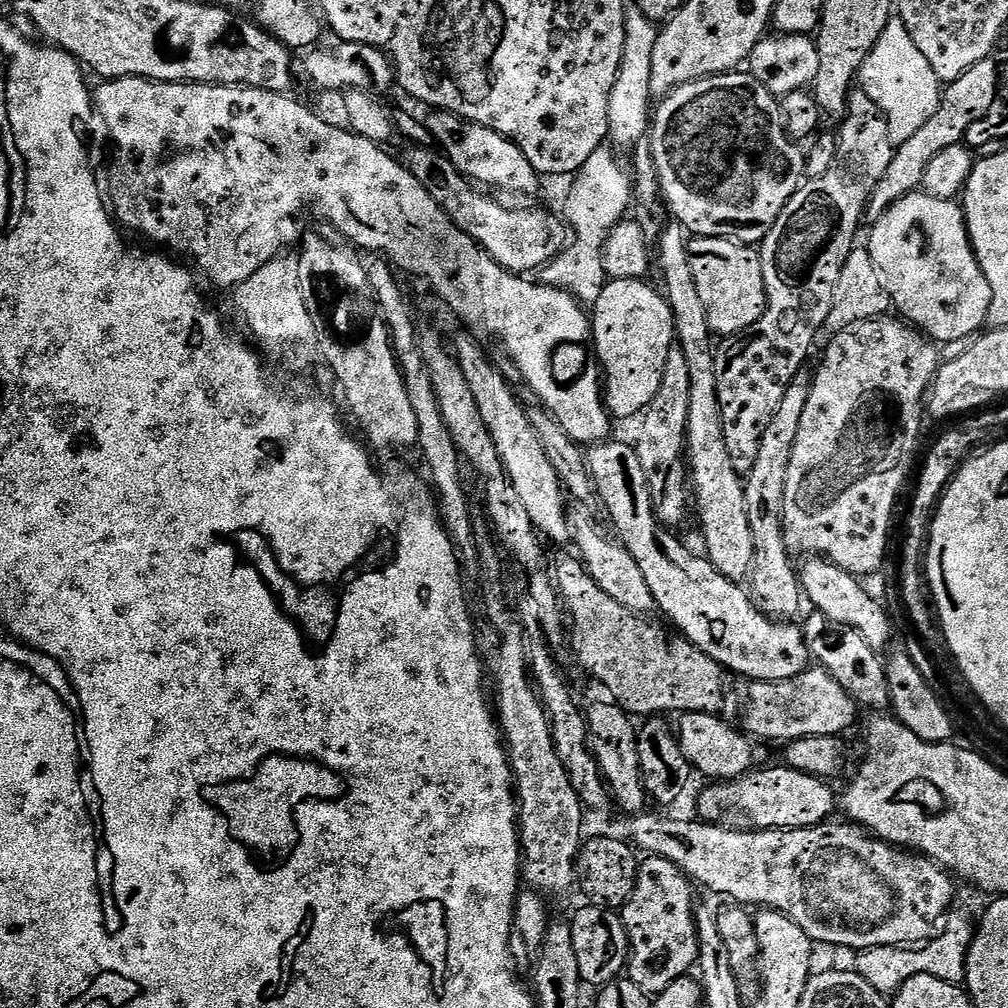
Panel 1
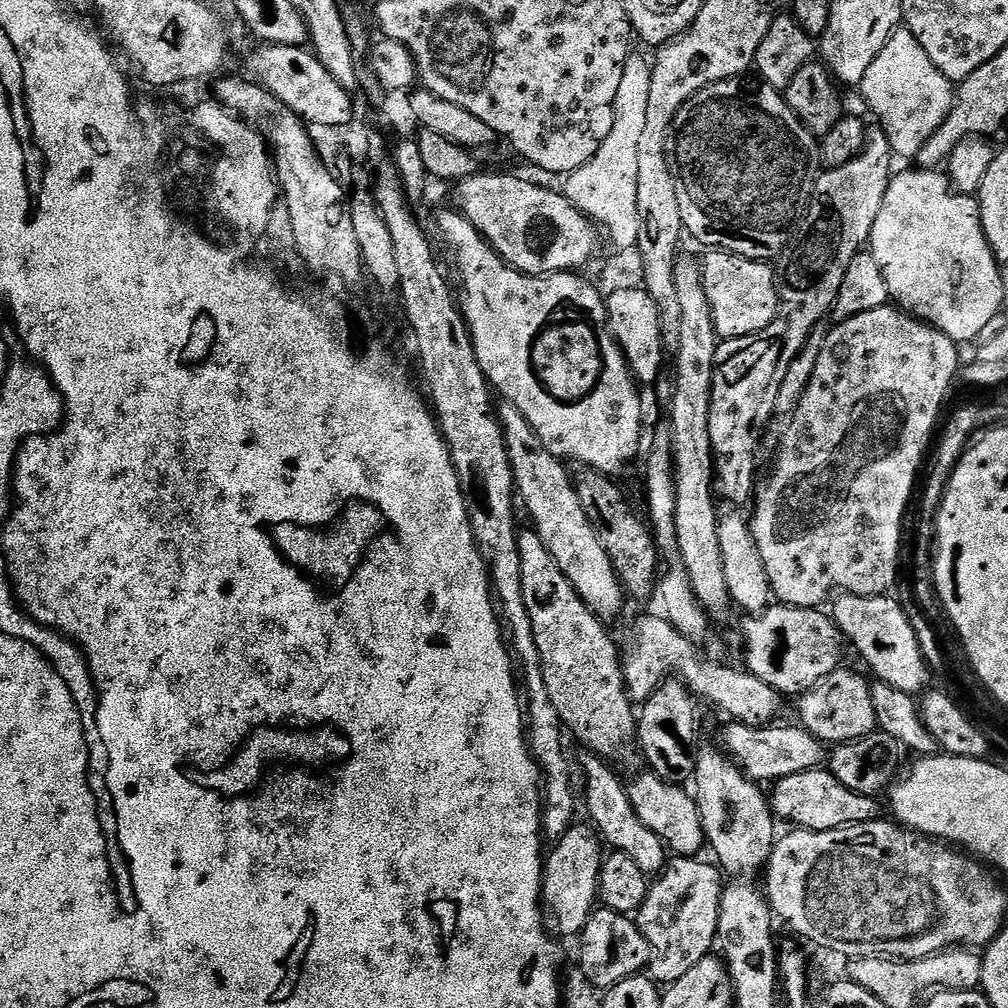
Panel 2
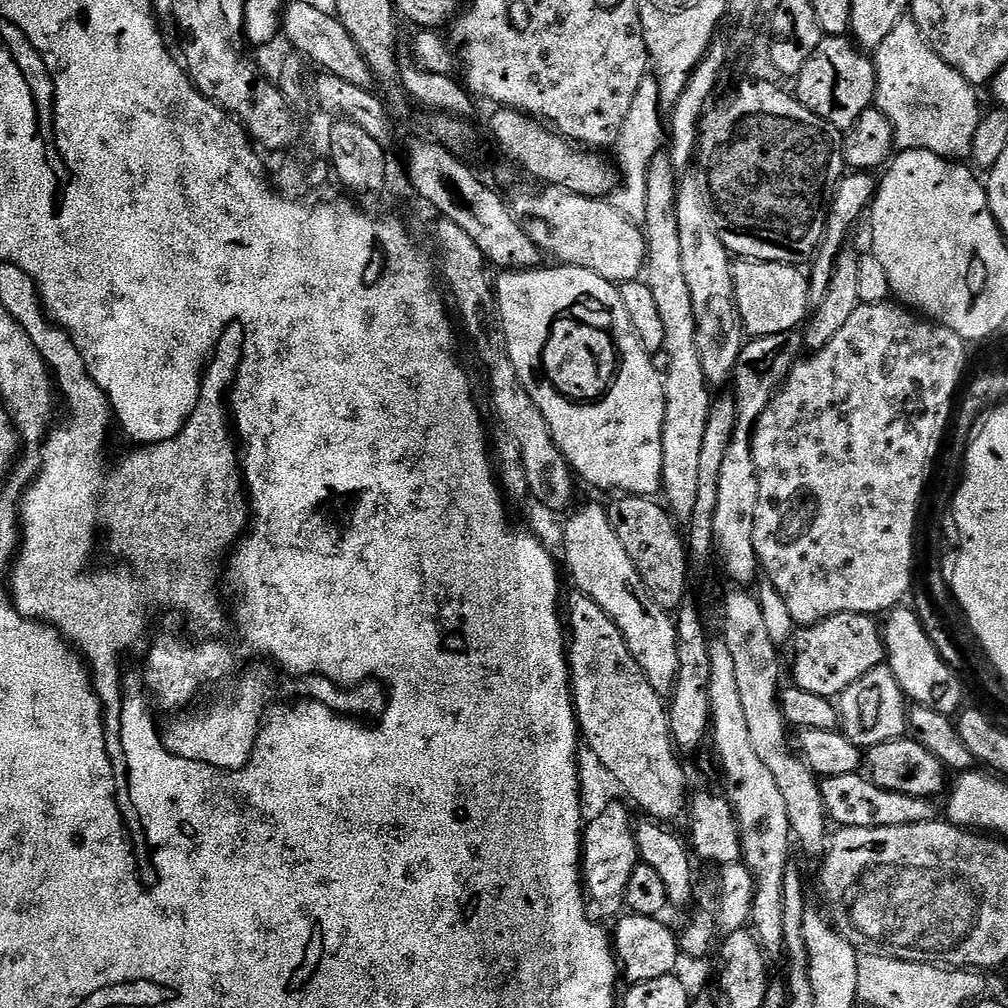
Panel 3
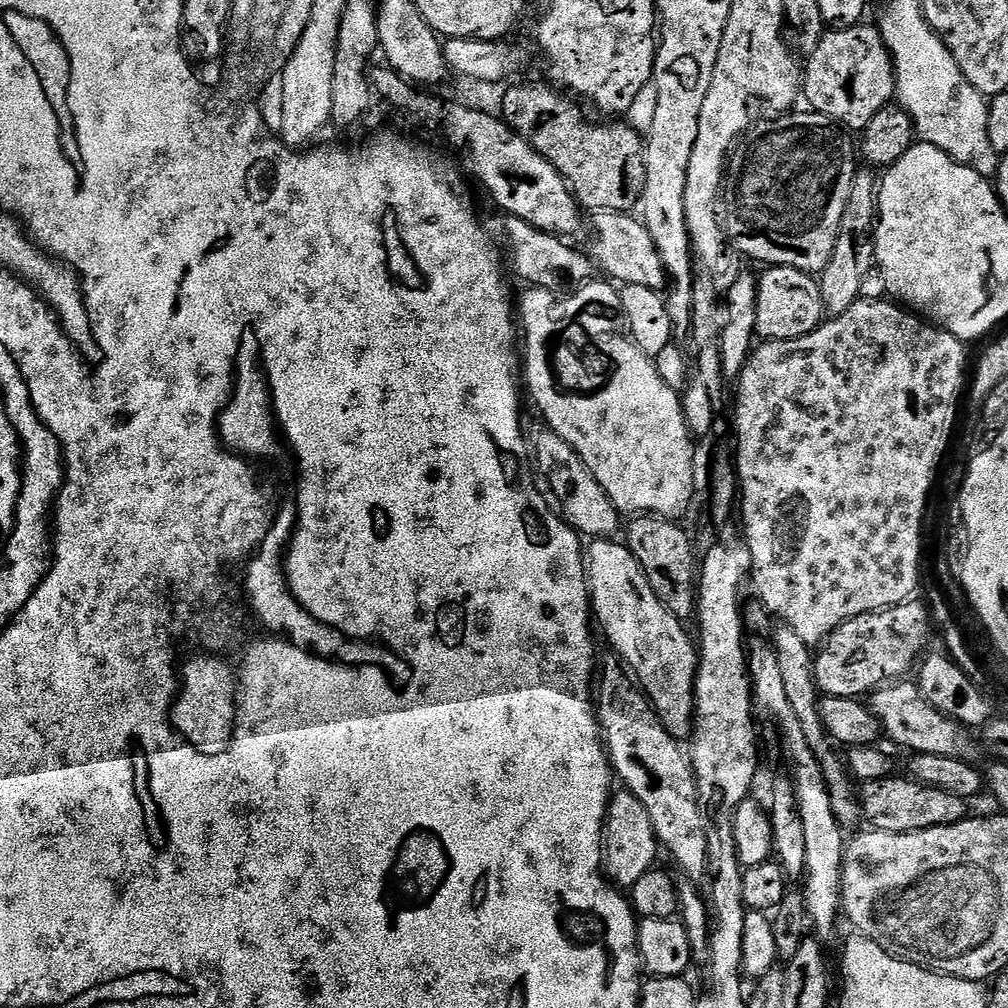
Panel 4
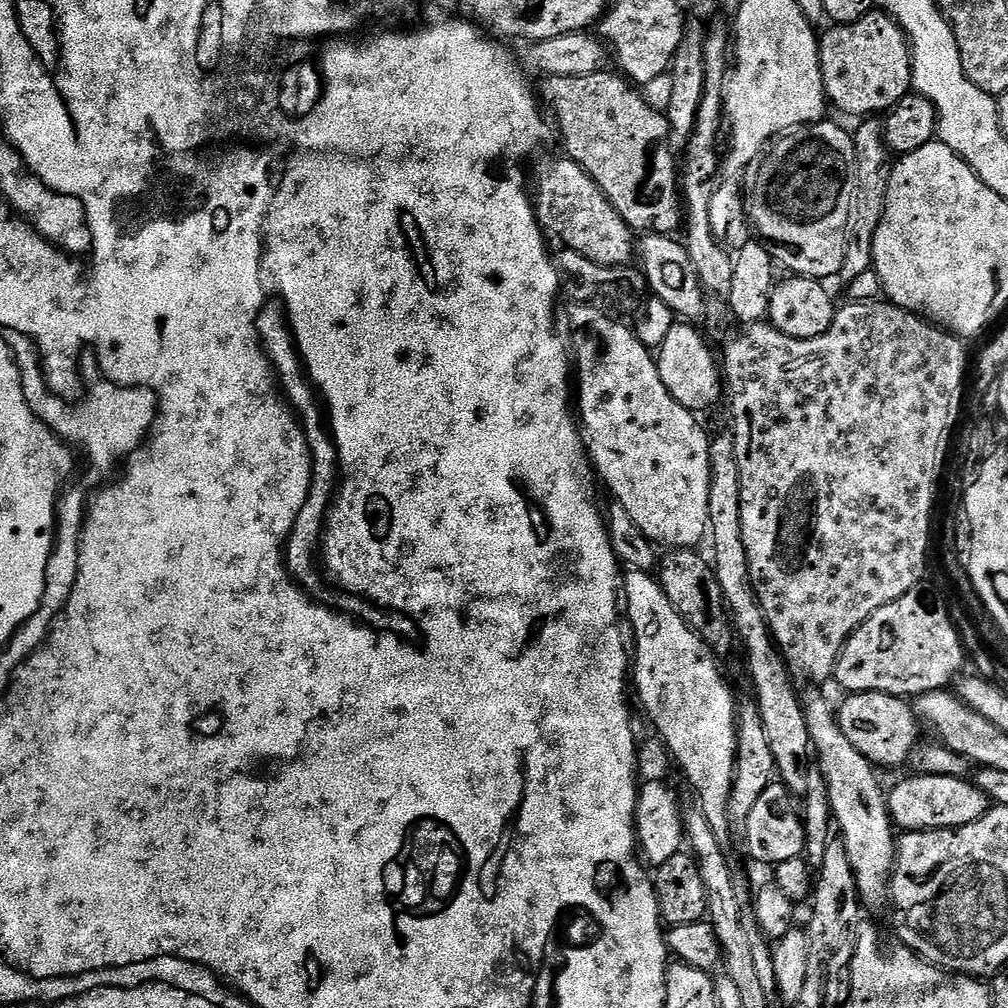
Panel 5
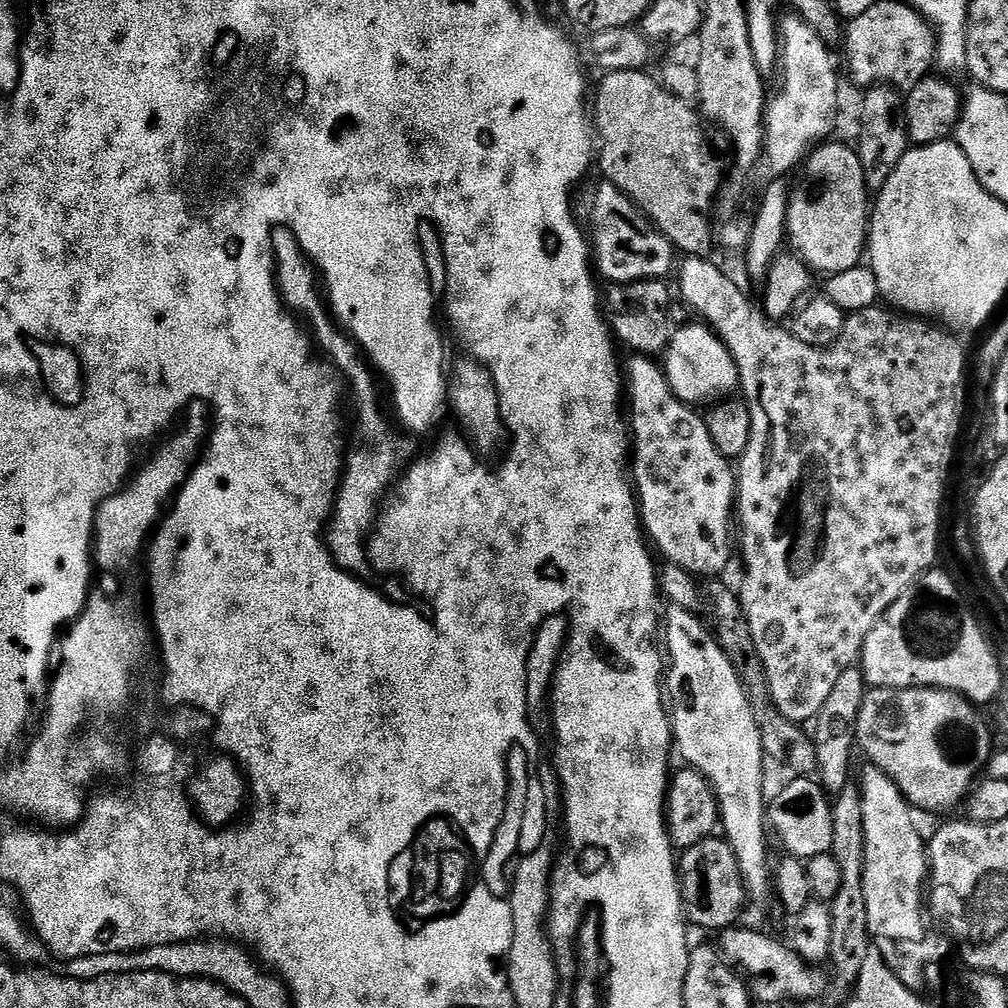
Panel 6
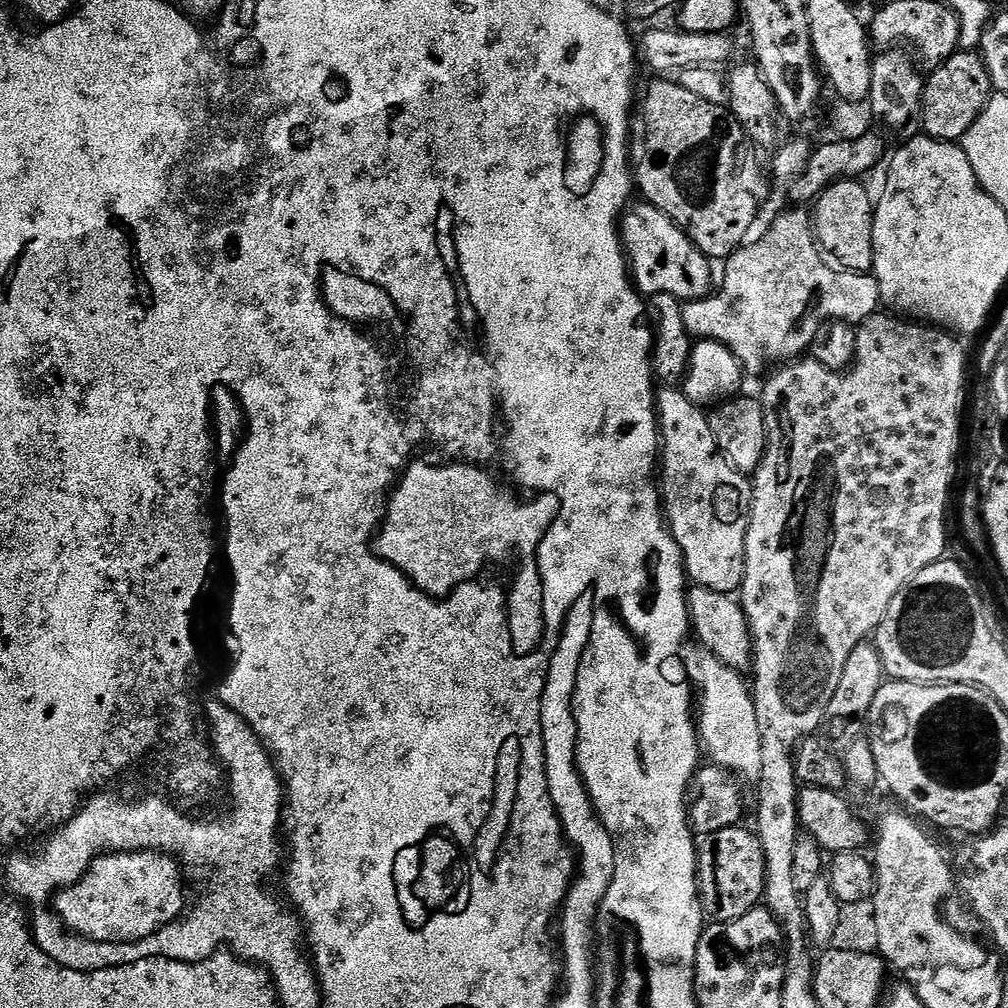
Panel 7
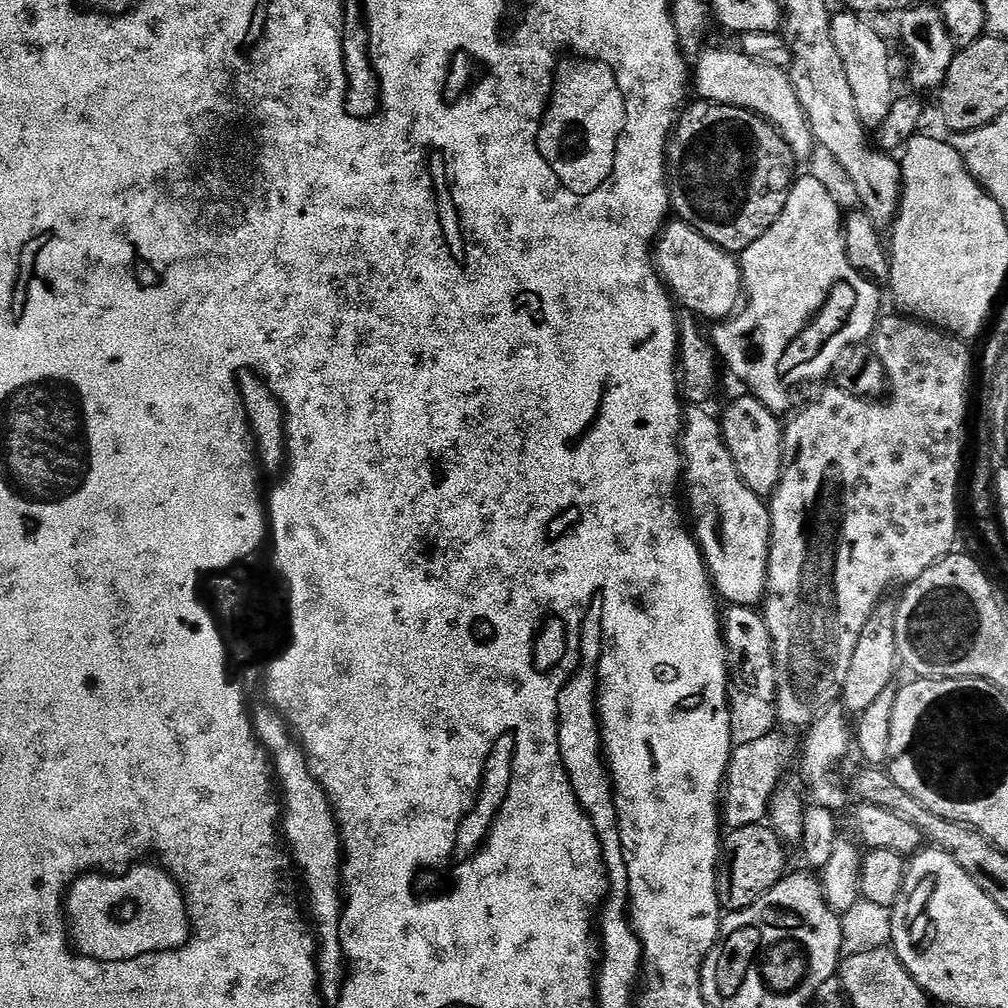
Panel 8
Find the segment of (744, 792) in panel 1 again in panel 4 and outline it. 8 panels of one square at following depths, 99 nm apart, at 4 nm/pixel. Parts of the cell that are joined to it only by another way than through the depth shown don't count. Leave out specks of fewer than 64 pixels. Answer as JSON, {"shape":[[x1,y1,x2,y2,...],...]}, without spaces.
{"shape":[[891,776,878,781,863,783,860,788,860,805,863,819,868,820,875,831,888,833,906,833,914,830,930,829,934,826,950,825,969,815,969,805,962,798,954,798,942,789,925,786,912,778]]}

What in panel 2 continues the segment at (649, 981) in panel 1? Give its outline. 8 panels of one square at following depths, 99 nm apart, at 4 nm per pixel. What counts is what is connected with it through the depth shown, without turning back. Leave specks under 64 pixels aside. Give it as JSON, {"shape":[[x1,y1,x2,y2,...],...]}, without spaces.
{"shape":[[677,855,669,859,663,872,651,881,646,898,642,902,638,913,638,923,648,944,654,953,650,968,658,977,661,985,673,984,686,970,698,966,702,958,706,958,713,951,720,931,720,903,724,898,726,876,715,863,703,864,700,858,689,858]]}

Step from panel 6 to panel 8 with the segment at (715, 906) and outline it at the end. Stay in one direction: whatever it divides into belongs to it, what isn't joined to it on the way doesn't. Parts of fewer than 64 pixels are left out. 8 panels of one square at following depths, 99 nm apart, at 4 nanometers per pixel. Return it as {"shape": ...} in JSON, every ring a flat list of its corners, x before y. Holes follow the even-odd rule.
{"shape":[[767,823,751,824,733,828,722,840,722,863,718,876,722,881,720,906,725,913,746,910,762,894,766,894,789,871,788,852,784,841,780,840],[729,835,729,836,728,836]]}

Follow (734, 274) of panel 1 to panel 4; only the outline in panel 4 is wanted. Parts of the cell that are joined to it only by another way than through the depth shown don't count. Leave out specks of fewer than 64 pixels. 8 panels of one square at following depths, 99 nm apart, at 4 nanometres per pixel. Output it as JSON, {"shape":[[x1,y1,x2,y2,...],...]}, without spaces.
{"shape":[[772,266,757,279,756,335,762,340,797,340,820,327,826,313,819,281,794,267]]}

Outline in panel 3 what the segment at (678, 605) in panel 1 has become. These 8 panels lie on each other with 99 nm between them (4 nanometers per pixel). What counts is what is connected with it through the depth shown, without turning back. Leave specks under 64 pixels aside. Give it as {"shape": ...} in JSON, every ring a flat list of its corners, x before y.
{"shape":[[834,614,817,624,801,627,790,641,795,687,829,698,839,697,851,683,885,663,884,637,879,623,862,614]]}

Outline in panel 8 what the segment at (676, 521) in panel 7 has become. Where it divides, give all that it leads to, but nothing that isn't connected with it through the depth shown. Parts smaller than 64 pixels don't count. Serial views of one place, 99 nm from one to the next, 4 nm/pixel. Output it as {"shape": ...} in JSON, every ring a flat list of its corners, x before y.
{"shape":[[692,406,684,413,682,484,692,499,690,520,717,597,728,606,756,608,768,590,768,547,772,537,769,505,742,482,724,444,719,419,707,411,707,407]]}

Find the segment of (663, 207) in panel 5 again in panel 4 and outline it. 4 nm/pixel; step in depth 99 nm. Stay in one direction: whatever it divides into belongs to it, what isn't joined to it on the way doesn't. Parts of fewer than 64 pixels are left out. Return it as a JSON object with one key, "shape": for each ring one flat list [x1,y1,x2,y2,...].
{"shape":[[513,83,508,86,513,88,505,90,499,109,504,123,523,140,530,142,530,146,534,146,534,150,538,150,538,154,542,154,542,158,546,158,546,162,562,174,581,209,588,211,589,208,592,214,631,213,644,193,645,137,627,122,591,124,584,120,584,112,579,108,581,105,571,95,551,83,543,83]]}

